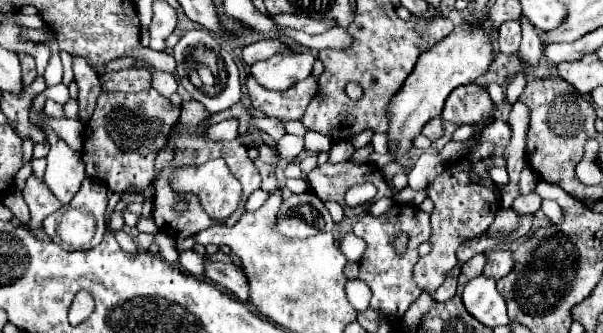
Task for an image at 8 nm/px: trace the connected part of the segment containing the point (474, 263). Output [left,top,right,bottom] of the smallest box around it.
[456,255,486,295]

